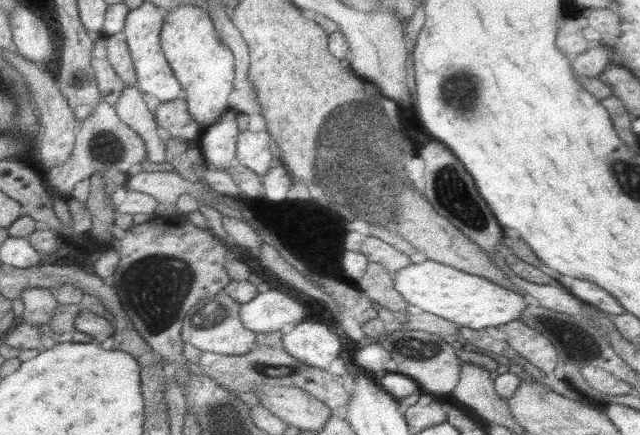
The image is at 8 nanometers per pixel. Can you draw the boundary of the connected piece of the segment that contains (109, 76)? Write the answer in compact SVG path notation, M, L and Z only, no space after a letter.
M94 37L94 49L92 49L92 61L90 61L90 65L94 69L94 75L96 75L96 83L98 83L98 91L102 95L102 101L114 105L116 99L126 89L126 83L116 75L116 71L108 63L106 41L100 39L100 37Z

